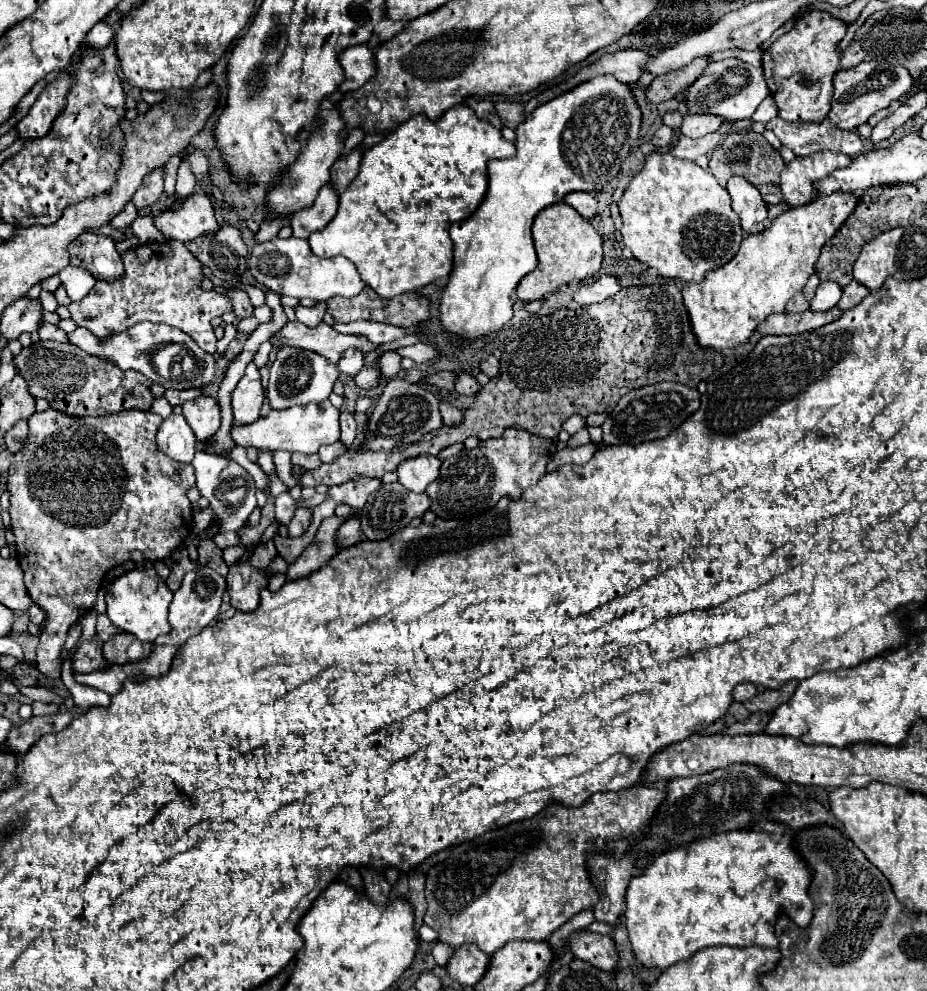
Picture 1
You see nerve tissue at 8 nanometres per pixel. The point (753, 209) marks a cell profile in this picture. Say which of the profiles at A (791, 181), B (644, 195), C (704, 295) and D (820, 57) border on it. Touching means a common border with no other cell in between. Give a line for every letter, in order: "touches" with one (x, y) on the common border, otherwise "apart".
A: apart
B: touches (733, 210)
C: touches (759, 232)
D: apart

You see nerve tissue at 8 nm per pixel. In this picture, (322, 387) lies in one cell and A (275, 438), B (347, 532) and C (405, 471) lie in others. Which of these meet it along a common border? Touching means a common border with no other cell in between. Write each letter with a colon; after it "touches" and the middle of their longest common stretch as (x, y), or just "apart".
A: touches (300, 405)
B: apart
C: apart

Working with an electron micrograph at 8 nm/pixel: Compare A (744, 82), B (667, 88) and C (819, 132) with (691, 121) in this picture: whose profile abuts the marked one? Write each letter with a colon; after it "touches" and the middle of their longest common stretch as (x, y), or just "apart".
A: touches (706, 113)
B: apart
C: apart

